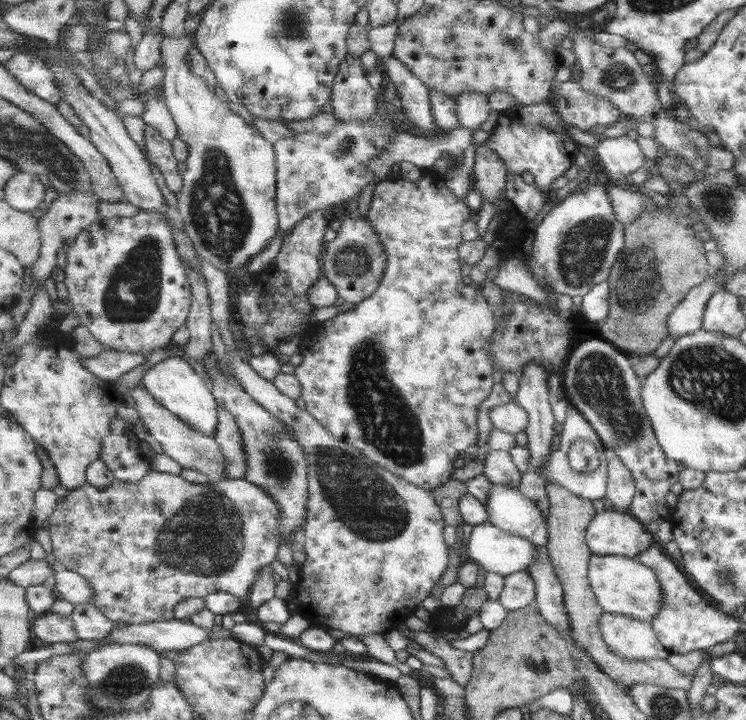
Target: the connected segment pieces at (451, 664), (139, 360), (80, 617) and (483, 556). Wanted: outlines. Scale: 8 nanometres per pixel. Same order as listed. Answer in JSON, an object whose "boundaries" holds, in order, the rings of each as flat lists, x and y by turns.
{"boundaries":[[[409,630,409,638,418,645,423,645,427,651,435,654,435,656,439,656,443,660,446,670,451,674,452,680,455,680,457,684,464,687,468,684,474,668,473,652,453,648,445,637,435,638,426,630,421,632]],[[108,349,94,357,83,357,82,363,95,376,114,383,126,372,146,363,147,359,145,354,131,354]],[[75,604,71,620,75,623,77,636,81,640,99,641,107,639,117,624,111,622,106,614,92,604]],[[490,521,474,525,467,543,471,560,504,577,525,571,534,561,534,544]]]}

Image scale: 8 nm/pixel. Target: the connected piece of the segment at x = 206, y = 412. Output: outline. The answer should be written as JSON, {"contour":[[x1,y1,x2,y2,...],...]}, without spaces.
{"contour":[[163,353,161,361,144,374,141,383,157,402,166,406,187,425,203,431,203,434,215,436,219,426,220,406,215,398,212,382,195,372,193,366,183,360,180,354]]}

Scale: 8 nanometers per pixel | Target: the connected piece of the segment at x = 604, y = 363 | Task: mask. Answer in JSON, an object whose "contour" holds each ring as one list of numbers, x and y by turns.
{"contour":[[595,334,595,338,585,339,569,352,561,368,560,390,563,391,568,404,575,408,585,418,589,427,595,431,605,450,613,451,629,469,634,482,634,493,625,512,645,526,650,522,657,524,668,519,671,508,665,502,665,495,669,492,669,486,677,482,679,470,677,470,677,463,660,449,656,441,651,423,641,404,639,394,641,384,631,369,632,361,627,354]]}

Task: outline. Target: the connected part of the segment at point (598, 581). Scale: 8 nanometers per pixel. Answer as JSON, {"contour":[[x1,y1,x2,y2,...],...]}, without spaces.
{"contour":[[590,554,586,577,602,612,624,614,651,626,651,620,662,605,663,596,653,569,629,557]]}

